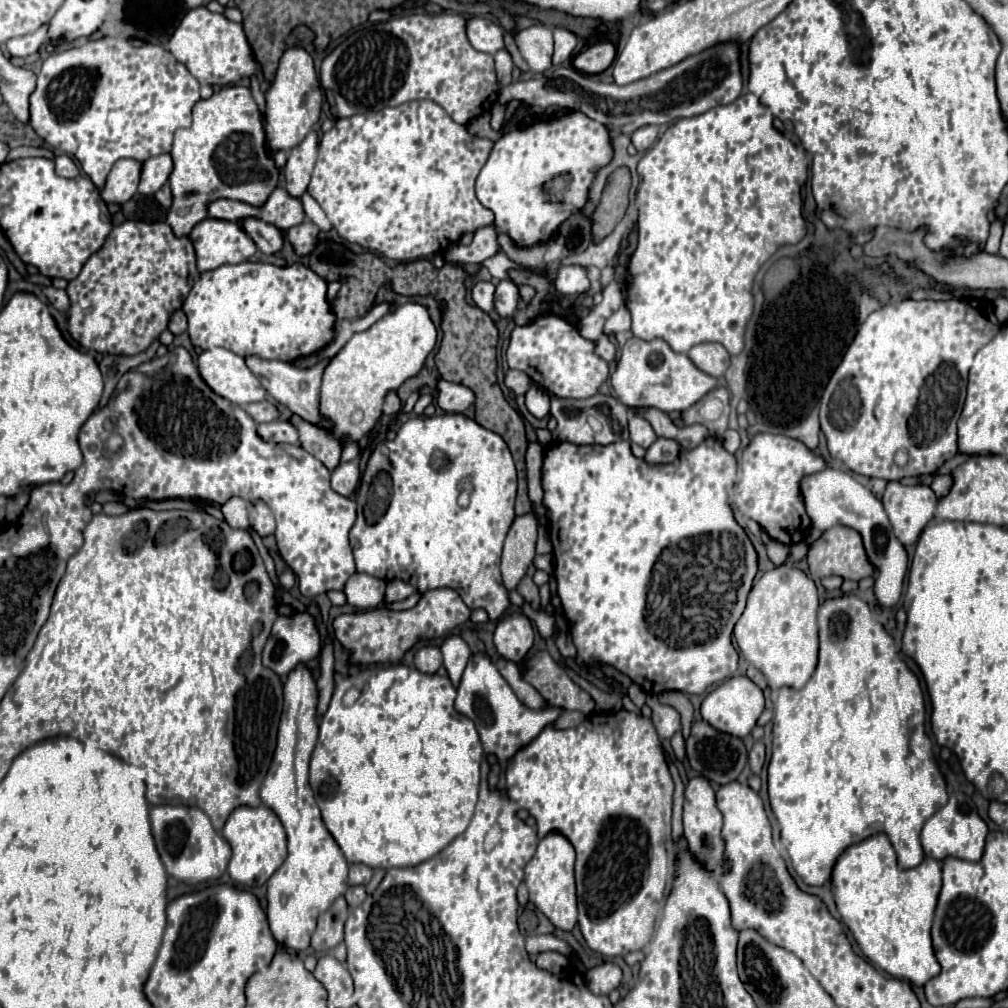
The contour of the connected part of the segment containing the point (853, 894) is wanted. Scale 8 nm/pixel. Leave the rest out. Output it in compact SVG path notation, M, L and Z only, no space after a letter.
M876 834L870 836L854 846L850 846L840 860L834 866L832 880L830 880L834 900L838 906L838 912L842 914L844 924L852 932L854 940L858 942L862 954L878 968L888 972L890 976L904 978L914 986L924 986L928 980L940 974L940 964L934 956L932 948L932 920L936 912L936 902L938 894L942 888L942 872L940 872L940 862L934 858L924 858L924 862L916 868L910 870L900 870L896 864L896 854L894 848L888 840L886 834Z

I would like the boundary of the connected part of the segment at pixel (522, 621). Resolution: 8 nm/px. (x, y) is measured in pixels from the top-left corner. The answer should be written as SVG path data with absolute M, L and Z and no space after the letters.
M520 612L506 614L496 624L496 630L494 630L496 650L506 660L516 662L520 668L524 664L524 656L532 648L532 642L534 642L532 622L524 614L520 614Z

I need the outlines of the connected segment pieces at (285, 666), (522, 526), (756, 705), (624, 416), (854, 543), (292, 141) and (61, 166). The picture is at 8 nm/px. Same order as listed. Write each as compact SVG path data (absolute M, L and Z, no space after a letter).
M308 612L278 616L264 646L262 662L266 668L286 676L300 662L310 662L320 654L320 632Z
M532 512L524 516L516 516L506 536L504 552L502 552L502 580L508 590L516 588L516 584L532 564L536 556L534 552L536 536L538 536L536 516Z
M738 676L738 678L732 678L728 680L726 684L718 686L714 692L710 692L704 702L702 702L702 718L718 728L720 732L726 732L726 734L732 734L732 736L738 736L738 738L744 738L752 732L752 728L756 726L756 720L758 716L762 714L764 710L764 694L762 690L752 682L748 680L746 676Z
M596 394L584 400L558 400L552 398L552 412L550 412L558 428L554 432L554 438L560 442L570 444L612 444L618 440L630 440L628 438L628 408L614 396Z
M846 526L830 528L808 552L810 574L840 576L844 580L862 580L874 576L872 564L866 560L862 538L856 530Z
M290 46L284 50L274 80L266 92L266 112L264 112L264 132L266 132L266 150L276 154L278 150L290 150L304 140L312 126L320 118L322 88L314 70L312 56L300 48Z
M58 156L56 158L56 174L62 178L74 178L80 174L80 170L70 156Z

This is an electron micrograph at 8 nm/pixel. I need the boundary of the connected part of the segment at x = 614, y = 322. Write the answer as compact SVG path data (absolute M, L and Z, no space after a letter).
M620 306L604 324L602 332L606 336L612 336L612 334L618 334L622 330L630 330L630 312L626 306Z

